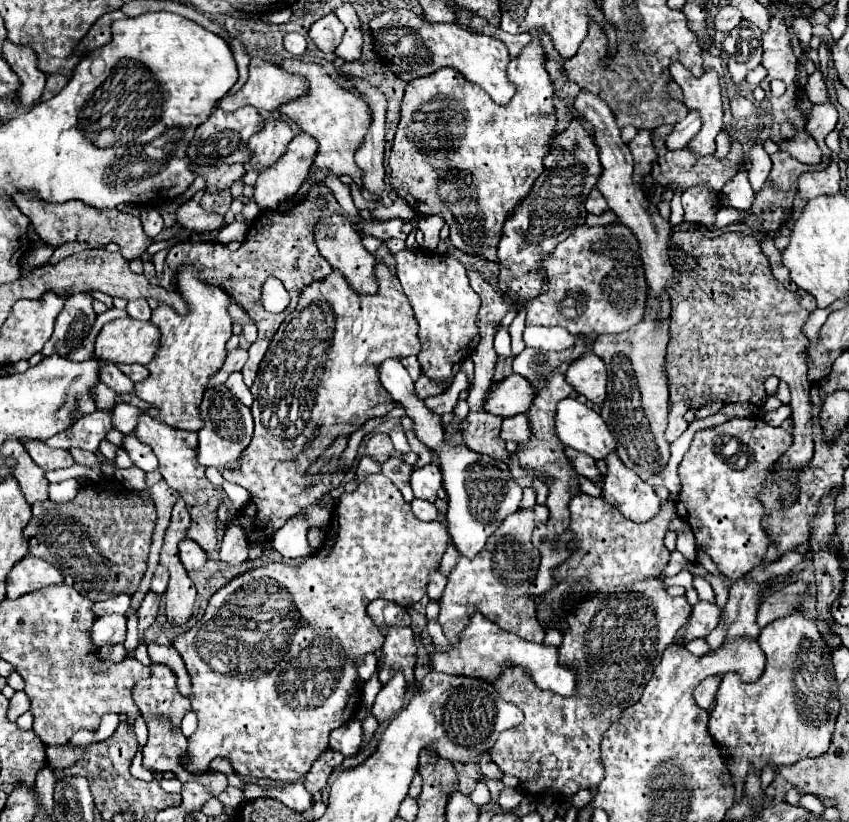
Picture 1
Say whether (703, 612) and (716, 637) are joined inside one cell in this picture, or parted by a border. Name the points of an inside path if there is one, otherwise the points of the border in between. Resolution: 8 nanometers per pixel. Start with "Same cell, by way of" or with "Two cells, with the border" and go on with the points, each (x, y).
Two cells, with the border (705, 639), (718, 626), (718, 623), (720, 622), (721, 612)

